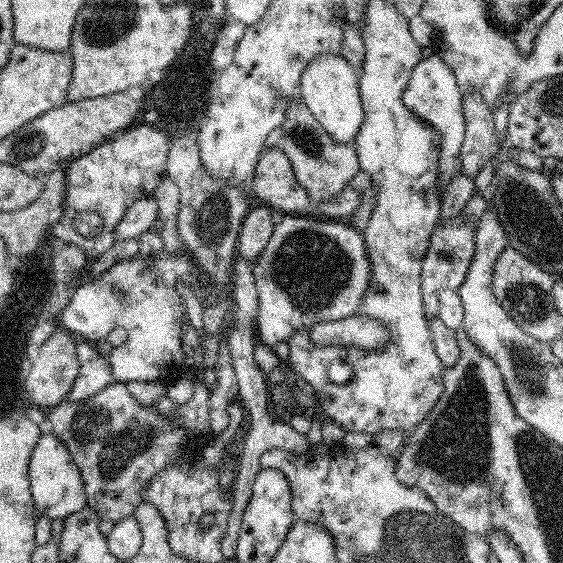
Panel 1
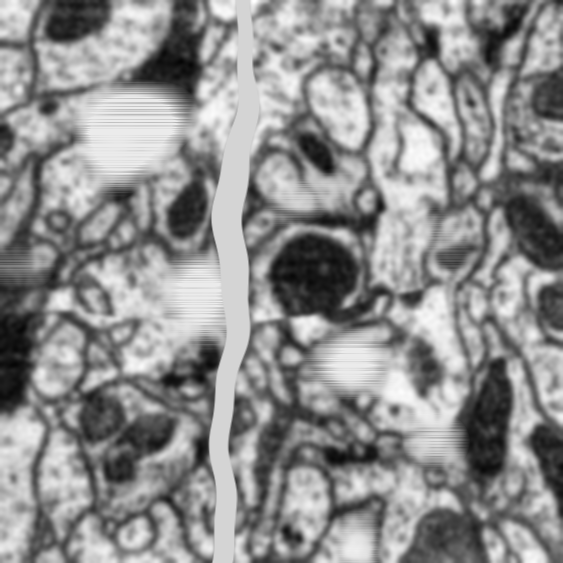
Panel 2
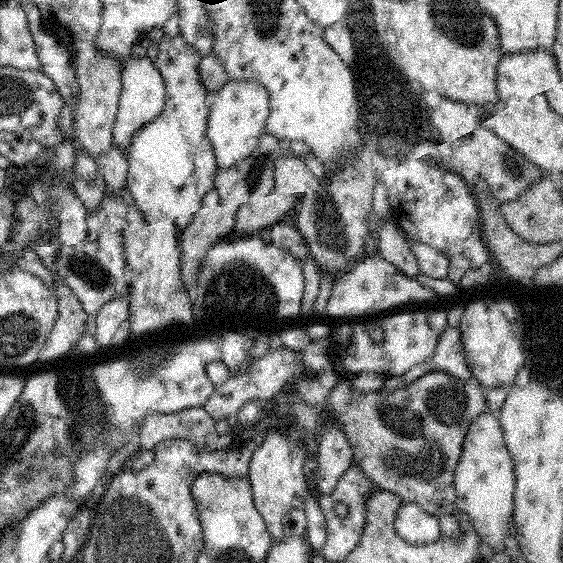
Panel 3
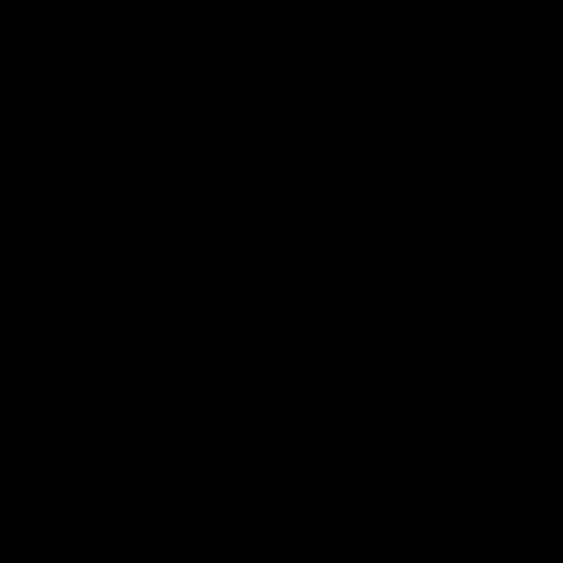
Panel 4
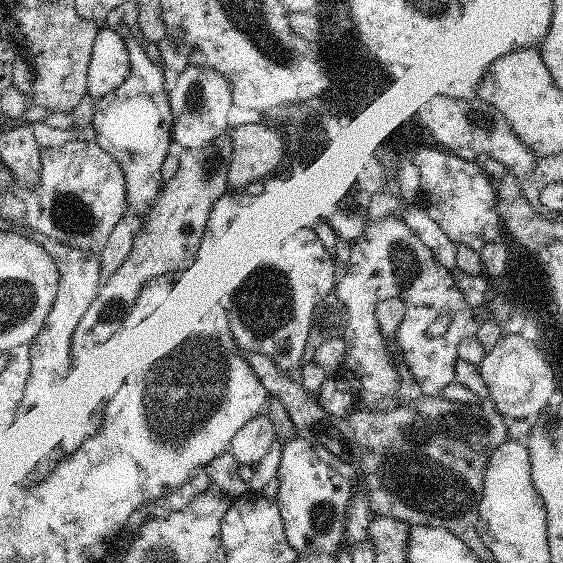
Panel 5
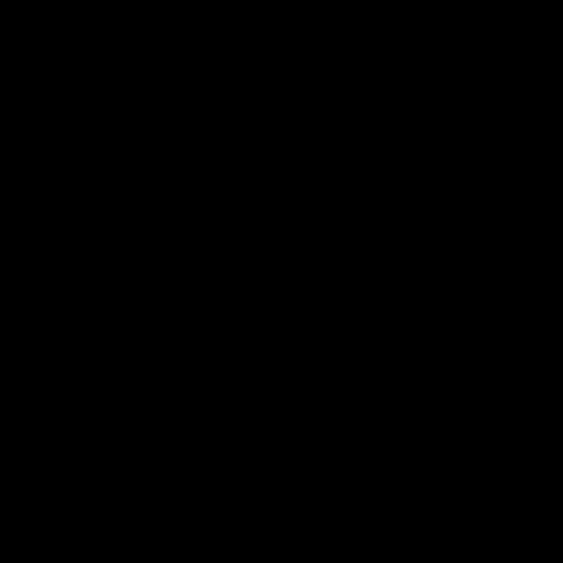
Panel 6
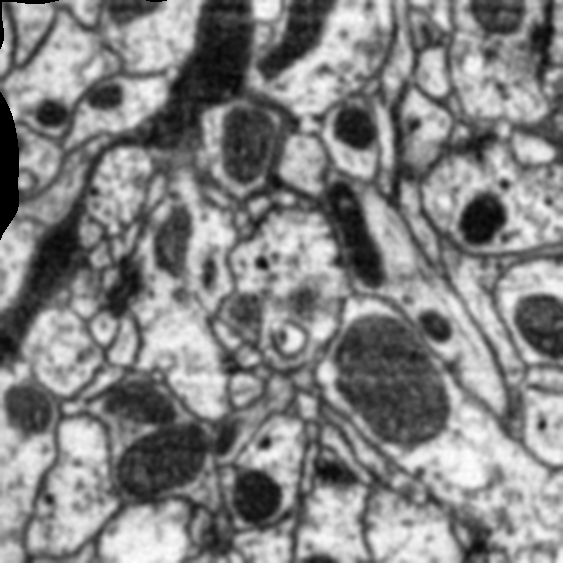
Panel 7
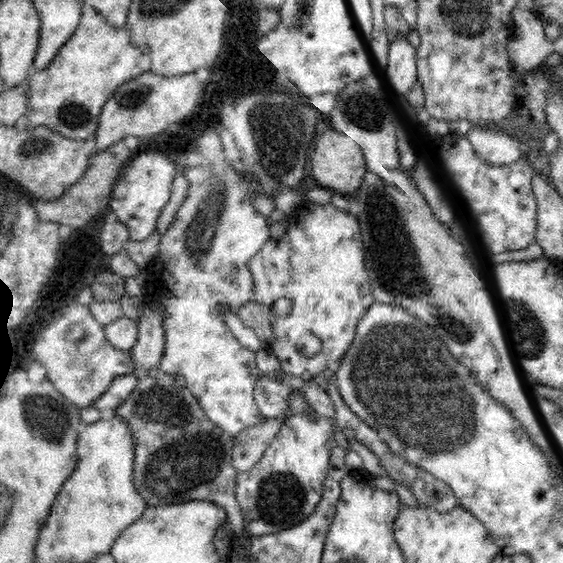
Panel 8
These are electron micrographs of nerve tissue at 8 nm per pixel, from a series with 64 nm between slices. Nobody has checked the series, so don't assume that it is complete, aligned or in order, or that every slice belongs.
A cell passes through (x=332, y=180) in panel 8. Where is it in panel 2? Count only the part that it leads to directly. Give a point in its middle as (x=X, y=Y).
(x=278, y=183)

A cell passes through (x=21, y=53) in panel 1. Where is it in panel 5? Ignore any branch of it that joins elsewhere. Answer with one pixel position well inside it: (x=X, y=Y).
(x=548, y=122)

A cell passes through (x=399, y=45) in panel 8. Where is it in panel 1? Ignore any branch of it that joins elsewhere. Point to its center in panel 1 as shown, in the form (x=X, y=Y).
(x=433, y=94)

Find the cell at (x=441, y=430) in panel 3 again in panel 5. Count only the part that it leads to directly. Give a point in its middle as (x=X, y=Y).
(x=423, y=466)

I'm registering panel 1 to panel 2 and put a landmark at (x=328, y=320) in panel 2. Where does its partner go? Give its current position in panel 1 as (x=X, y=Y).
(x=294, y=319)

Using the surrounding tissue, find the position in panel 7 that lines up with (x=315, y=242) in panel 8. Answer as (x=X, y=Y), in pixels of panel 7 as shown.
(x=288, y=240)

